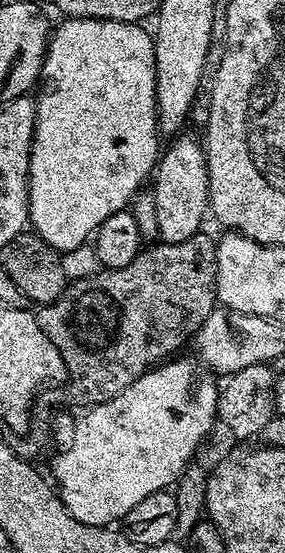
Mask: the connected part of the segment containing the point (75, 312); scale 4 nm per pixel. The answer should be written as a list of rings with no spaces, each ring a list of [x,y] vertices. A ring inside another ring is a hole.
[[[202,231],[183,243],[166,245],[153,243],[142,248],[141,253],[127,267],[101,269],[87,278],[74,280],[52,305],[36,310],[37,321],[47,339],[55,343],[63,355],[68,376],[90,397],[90,402],[110,401],[133,381],[148,373],[158,363],[164,362],[181,344],[201,328],[218,304],[217,299],[217,241]]]

